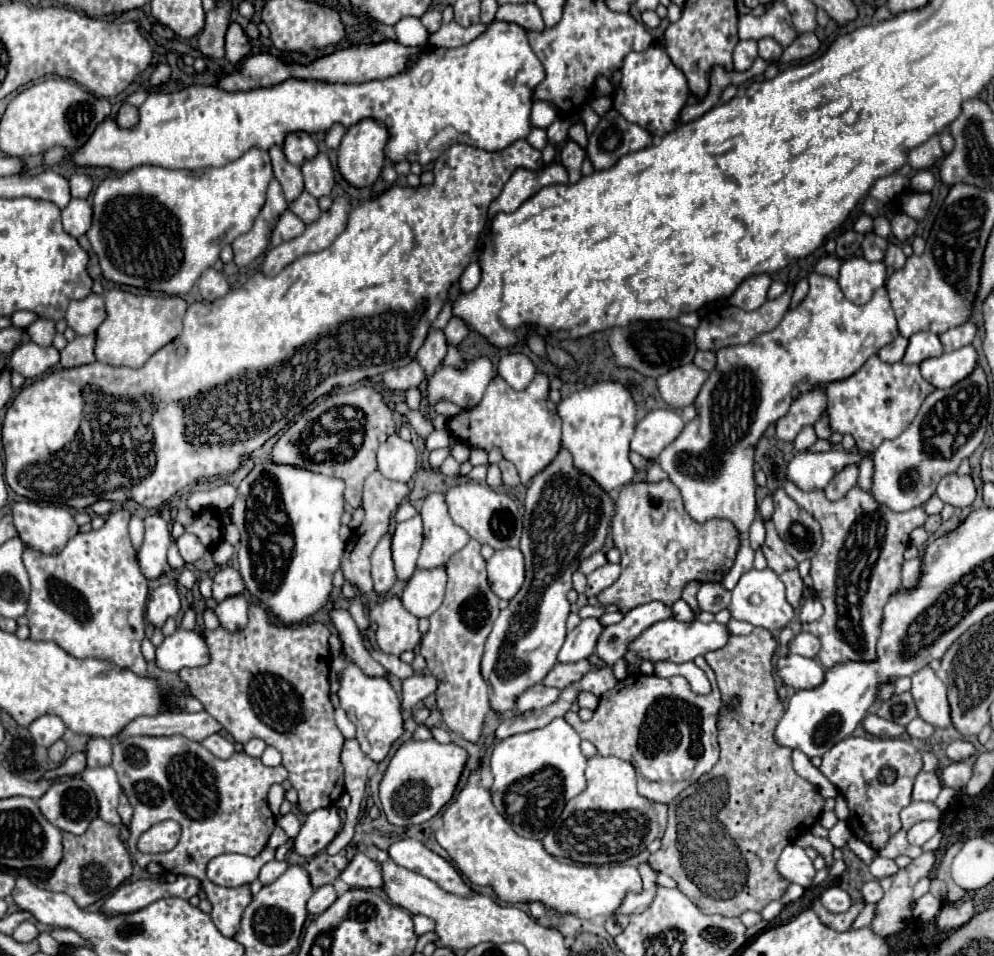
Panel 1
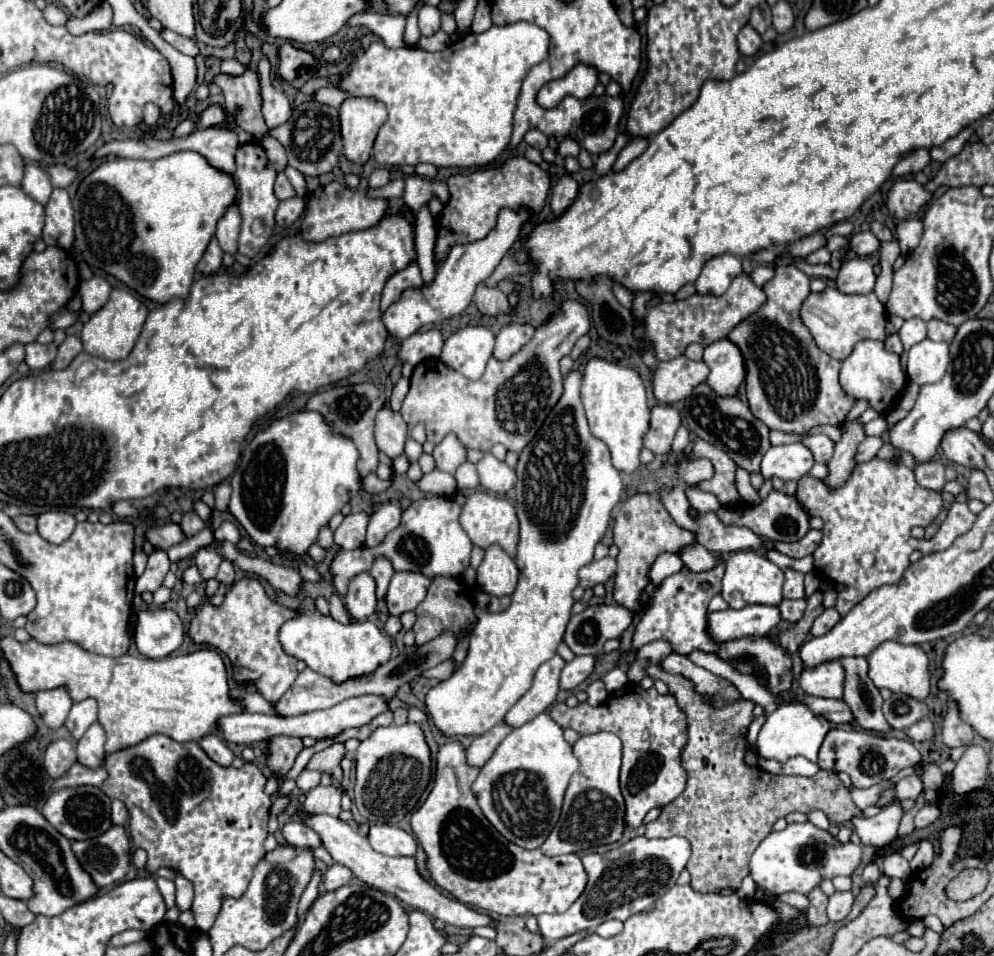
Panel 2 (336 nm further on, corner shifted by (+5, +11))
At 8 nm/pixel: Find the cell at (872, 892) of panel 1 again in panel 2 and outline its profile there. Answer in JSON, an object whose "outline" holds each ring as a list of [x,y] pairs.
{"outline":[[[867,863],[863,867],[863,881],[867,885],[875,885],[879,881],[879,877],[881,877],[881,869],[877,867],[877,863]]]}

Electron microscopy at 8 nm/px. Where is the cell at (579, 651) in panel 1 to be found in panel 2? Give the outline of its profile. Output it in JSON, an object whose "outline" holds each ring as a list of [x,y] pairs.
{"outline":[[[555,655],[537,669],[531,689],[511,707],[511,711],[503,719],[509,727],[521,727],[523,723],[535,719],[539,713],[547,711],[555,703],[555,697],[559,693],[559,673],[563,665],[565,661]]]}

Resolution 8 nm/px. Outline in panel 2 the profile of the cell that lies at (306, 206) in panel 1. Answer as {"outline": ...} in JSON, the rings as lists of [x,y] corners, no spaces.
{"outline":[[[277,173],[277,179],[275,179],[275,195],[277,195],[277,199],[295,197],[295,189],[291,187],[289,179],[285,177],[285,173]]]}

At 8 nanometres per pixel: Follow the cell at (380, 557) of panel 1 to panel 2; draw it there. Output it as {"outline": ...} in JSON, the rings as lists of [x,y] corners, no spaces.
{"outline":[[[359,573],[355,581],[351,581],[349,591],[345,595],[345,607],[355,621],[367,619],[375,613],[375,579],[369,573]]]}

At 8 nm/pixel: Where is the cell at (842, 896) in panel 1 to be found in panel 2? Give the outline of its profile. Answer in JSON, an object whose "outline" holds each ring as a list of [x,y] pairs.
{"outline":[[[847,891],[847,893],[835,893],[829,897],[829,905],[827,905],[827,915],[829,915],[829,921],[841,921],[849,915],[851,911],[851,905],[853,905],[853,895]]]}

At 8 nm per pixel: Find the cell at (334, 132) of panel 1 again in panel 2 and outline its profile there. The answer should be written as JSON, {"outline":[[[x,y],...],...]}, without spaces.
{"outline":[[[333,85],[323,87],[323,89],[319,89],[319,91],[315,93],[315,99],[317,99],[319,103],[331,105],[331,107],[339,107],[347,97],[349,97],[349,93],[345,93],[345,91],[339,89],[339,87],[333,87]]]}

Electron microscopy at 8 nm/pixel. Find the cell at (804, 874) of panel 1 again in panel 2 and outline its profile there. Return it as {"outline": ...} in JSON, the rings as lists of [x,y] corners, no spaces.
{"outline":[[[791,823],[779,833],[769,833],[759,847],[751,855],[751,877],[753,881],[775,893],[809,893],[811,889],[819,887],[821,881],[833,879],[839,875],[853,875],[853,871],[861,863],[861,845],[855,843],[839,843],[837,837],[833,837],[829,831],[823,831],[815,827],[813,823]]]}

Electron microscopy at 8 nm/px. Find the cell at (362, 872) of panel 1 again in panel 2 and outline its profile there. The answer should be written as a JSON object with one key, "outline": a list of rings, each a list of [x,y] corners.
{"outline":[[[287,823],[281,829],[285,841],[289,845],[297,845],[297,847],[319,847],[319,835],[313,829],[307,829],[307,825],[303,823]]]}

